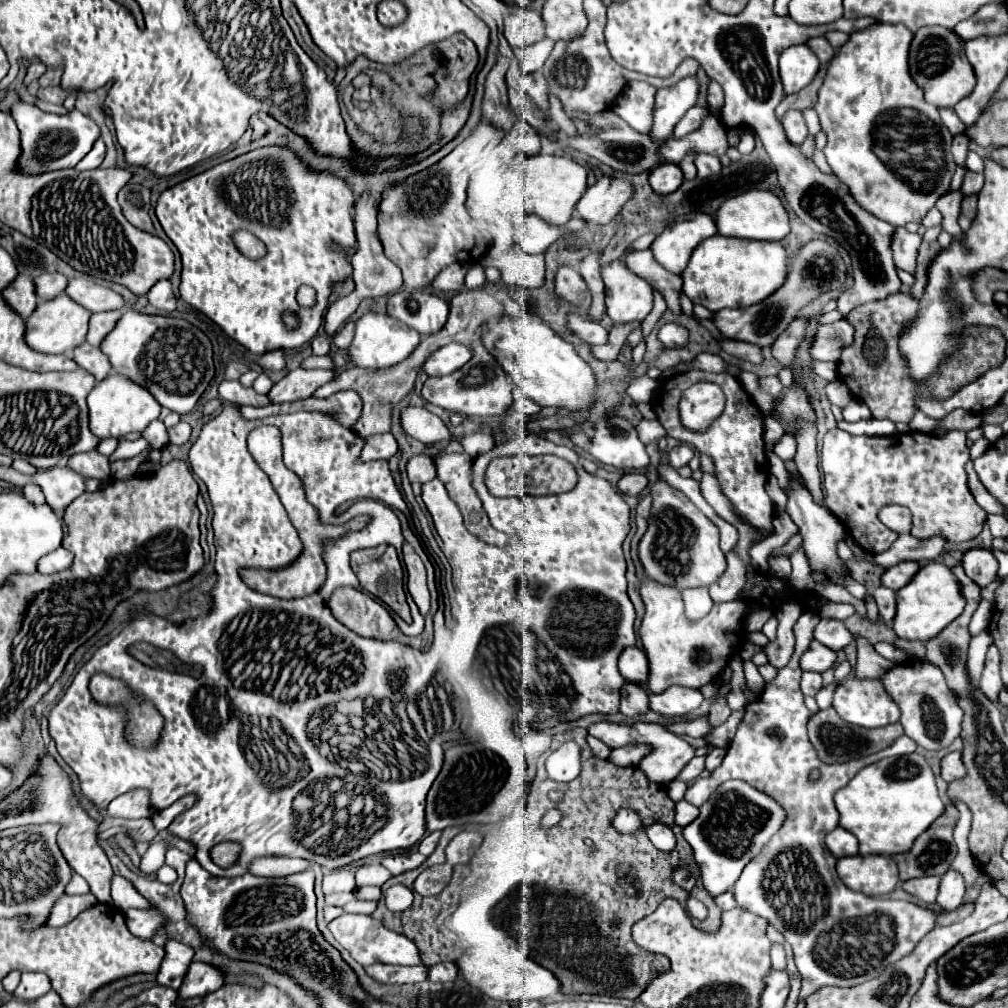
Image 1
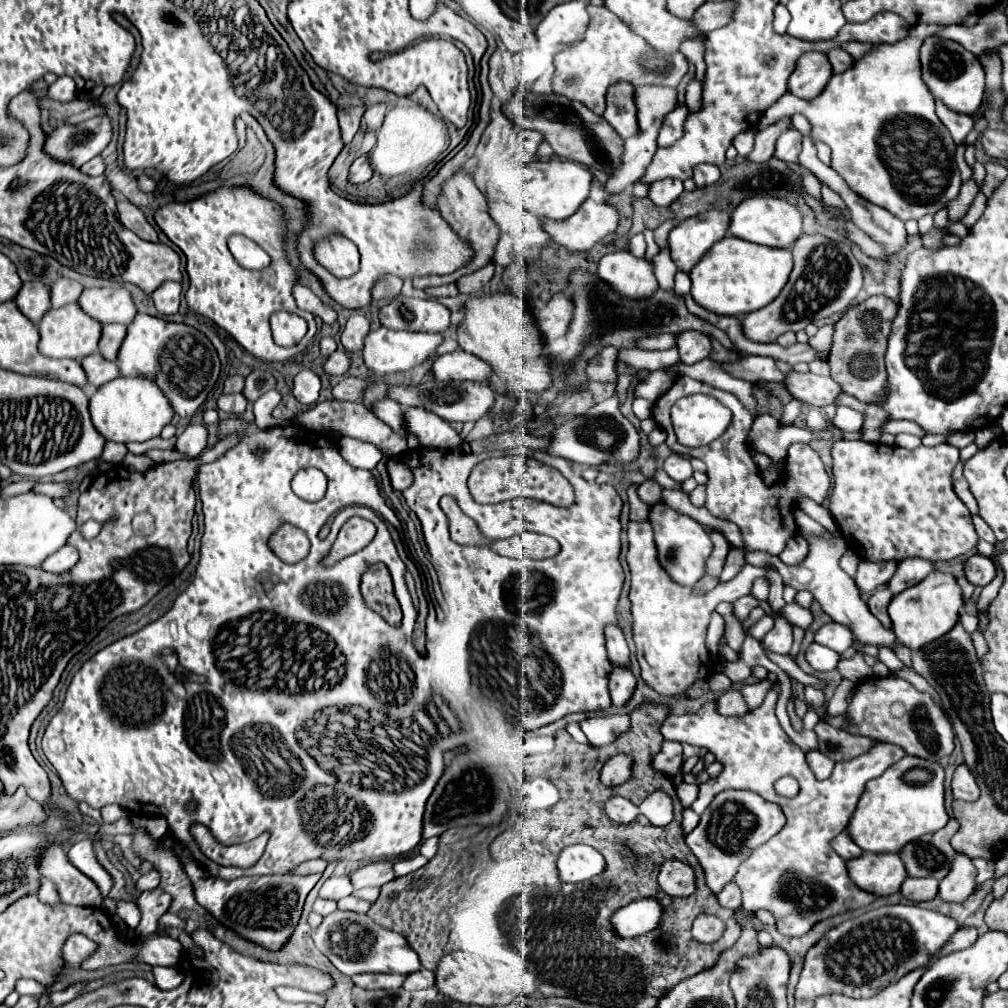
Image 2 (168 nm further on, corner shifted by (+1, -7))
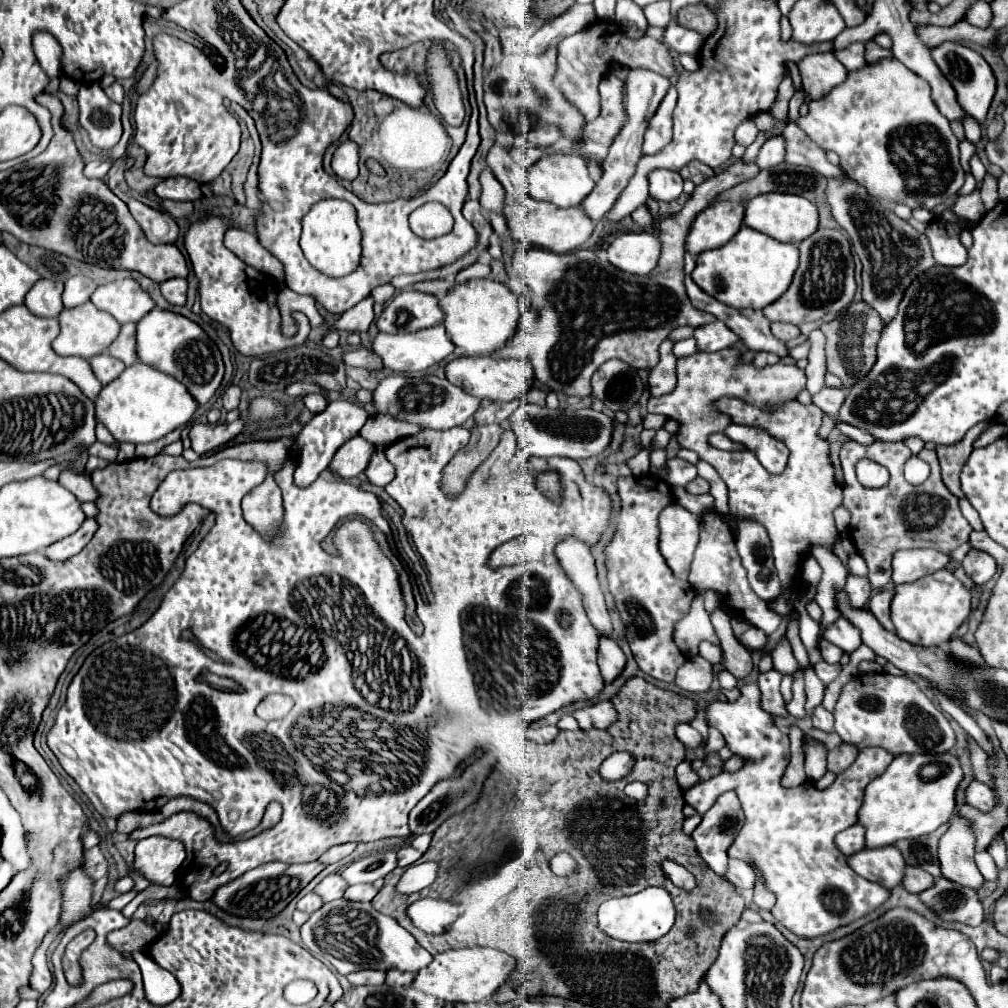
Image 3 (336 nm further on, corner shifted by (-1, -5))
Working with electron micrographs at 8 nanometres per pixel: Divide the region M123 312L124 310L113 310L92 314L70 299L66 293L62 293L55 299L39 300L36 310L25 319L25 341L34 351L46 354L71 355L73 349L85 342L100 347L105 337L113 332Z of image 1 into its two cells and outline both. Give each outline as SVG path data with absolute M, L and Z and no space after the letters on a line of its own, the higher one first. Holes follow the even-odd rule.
M66 293L55 299L39 300L36 310L25 319L26 344L39 353L71 355L73 349L86 342L91 315L91 311L78 305Z
M124 310L101 311L91 315L86 342L94 347L100 347L105 337L113 332L123 312Z

